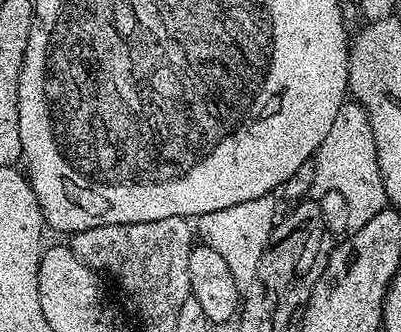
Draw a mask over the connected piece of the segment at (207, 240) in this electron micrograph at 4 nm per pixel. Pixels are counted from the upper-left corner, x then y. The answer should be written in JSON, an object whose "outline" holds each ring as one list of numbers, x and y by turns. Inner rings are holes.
{"outline":[[275,196,250,199,246,203,238,203,232,207,222,207,213,213,201,213,195,218,194,229,198,234,199,244,214,247,222,259,230,266,230,273,241,287,251,285,258,271,258,263,262,259,273,236,277,224]]}

